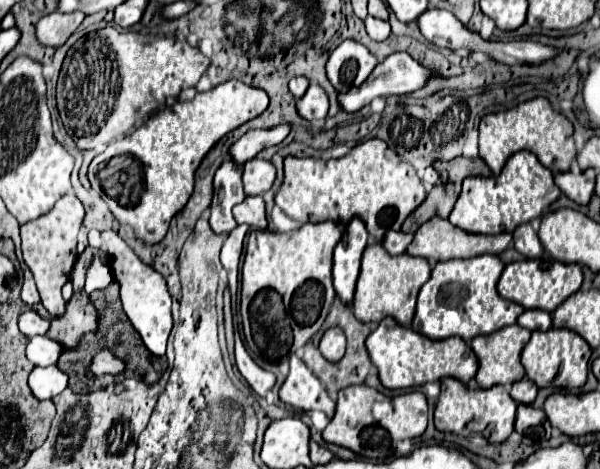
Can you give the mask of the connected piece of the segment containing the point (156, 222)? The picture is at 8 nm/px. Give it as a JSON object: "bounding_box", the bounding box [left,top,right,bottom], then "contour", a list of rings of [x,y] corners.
{"bounding_box":[90,79,268,245],"contour":[[[230,79],[210,91],[196,93],[196,97],[190,101],[178,101],[178,103],[158,111],[144,125],[140,125],[132,135],[126,135],[124,139],[116,141],[116,143],[110,143],[108,149],[92,161],[90,169],[92,169],[94,177],[98,179],[102,191],[106,193],[106,203],[108,203],[112,215],[116,217],[116,221],[122,225],[130,225],[134,229],[134,235],[140,241],[144,241],[146,245],[160,243],[168,231],[172,217],[190,199],[192,189],[194,189],[194,171],[202,163],[204,155],[220,141],[222,135],[234,131],[248,119],[258,117],[260,113],[266,111],[266,107],[268,107],[266,91],[248,87],[242,81]]]}

